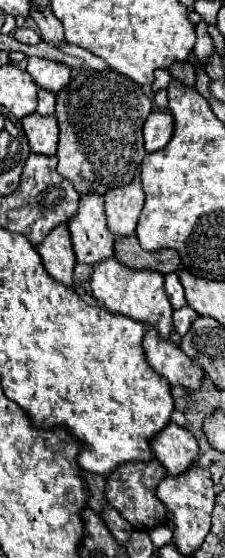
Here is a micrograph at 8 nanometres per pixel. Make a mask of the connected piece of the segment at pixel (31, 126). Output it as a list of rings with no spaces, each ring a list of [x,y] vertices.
[[[32,113],[22,119],[24,133],[28,137],[30,149],[40,155],[56,155],[58,147],[58,123],[54,115],[38,115]]]

